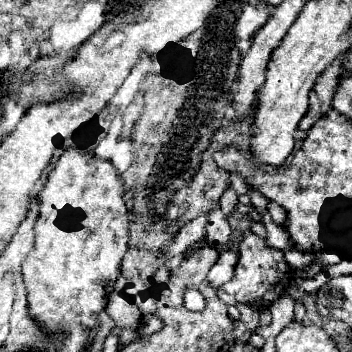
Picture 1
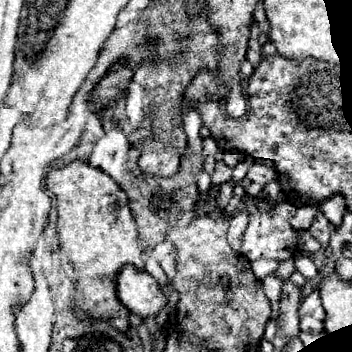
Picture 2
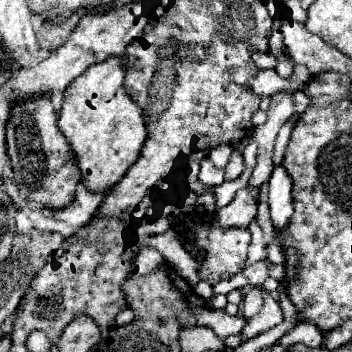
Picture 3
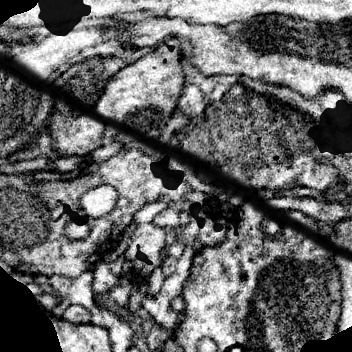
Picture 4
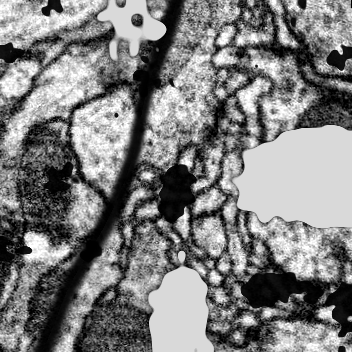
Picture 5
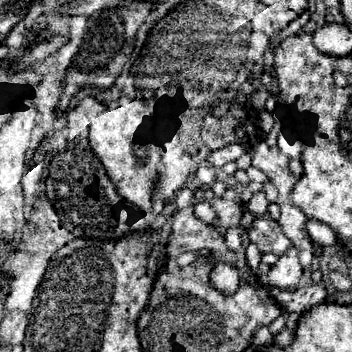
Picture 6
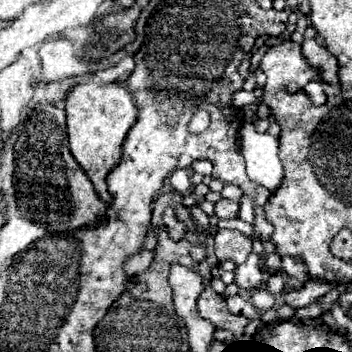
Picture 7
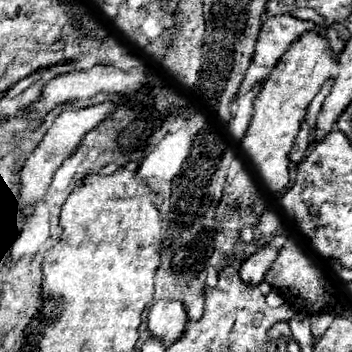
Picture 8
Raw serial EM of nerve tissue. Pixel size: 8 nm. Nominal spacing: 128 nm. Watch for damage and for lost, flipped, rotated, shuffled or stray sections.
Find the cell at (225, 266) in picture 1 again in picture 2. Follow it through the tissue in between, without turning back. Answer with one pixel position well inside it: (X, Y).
(238, 225)

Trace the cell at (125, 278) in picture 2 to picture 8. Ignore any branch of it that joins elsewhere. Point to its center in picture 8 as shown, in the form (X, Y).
(168, 318)

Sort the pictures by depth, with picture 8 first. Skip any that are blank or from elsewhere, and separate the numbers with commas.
8, 1, 2, 4, 6, 7, 5, 3

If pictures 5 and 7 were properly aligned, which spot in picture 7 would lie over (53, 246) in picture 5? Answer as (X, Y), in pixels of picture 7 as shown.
(38, 220)

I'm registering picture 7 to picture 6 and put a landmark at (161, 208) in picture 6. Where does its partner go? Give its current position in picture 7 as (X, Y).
(129, 214)

